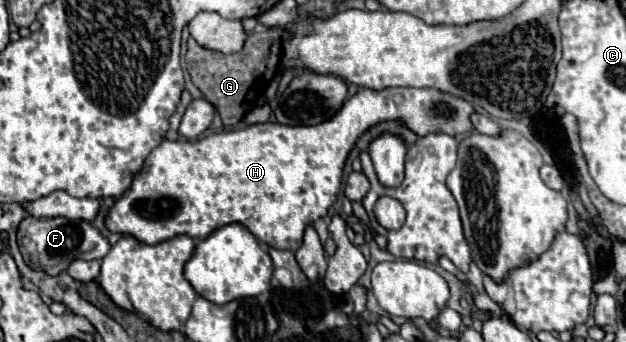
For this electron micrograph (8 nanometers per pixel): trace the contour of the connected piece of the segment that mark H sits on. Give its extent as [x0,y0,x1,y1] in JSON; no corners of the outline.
[107,88,473,250]

